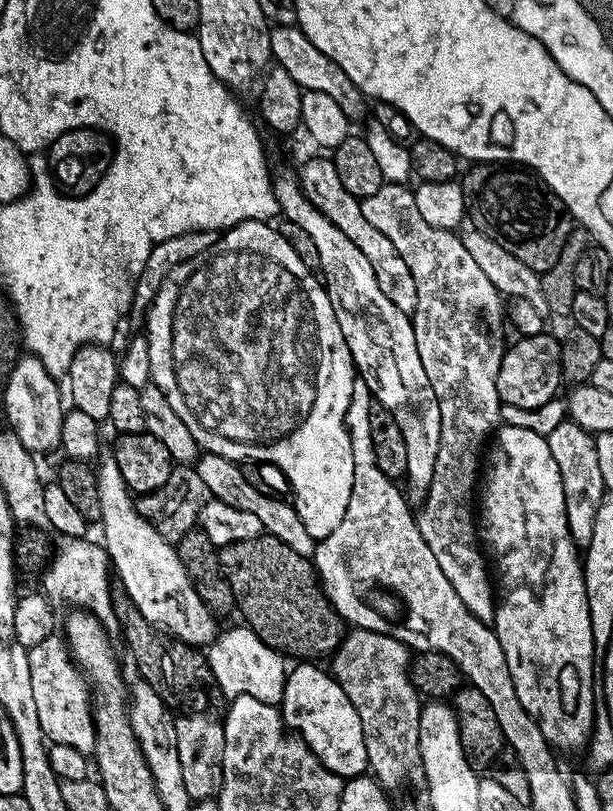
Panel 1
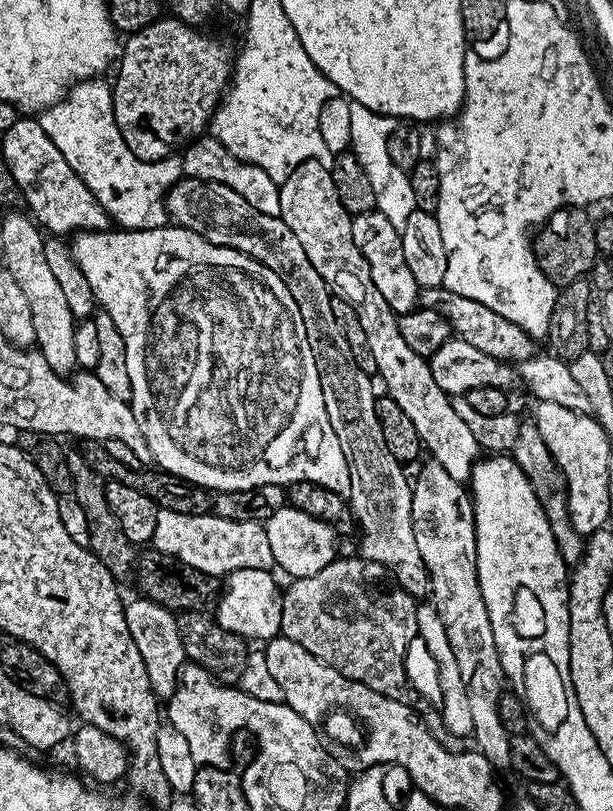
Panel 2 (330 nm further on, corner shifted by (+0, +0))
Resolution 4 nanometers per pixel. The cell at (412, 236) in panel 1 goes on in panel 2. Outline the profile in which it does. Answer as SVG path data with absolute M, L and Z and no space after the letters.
M377 210L358 212L352 216L354 246L362 254L378 294L386 298L388 305L397 314L413 311L417 307L421 292L421 287L416 283L414 274L410 274L410 266L406 266L400 234L401 231L395 229L388 218Z

